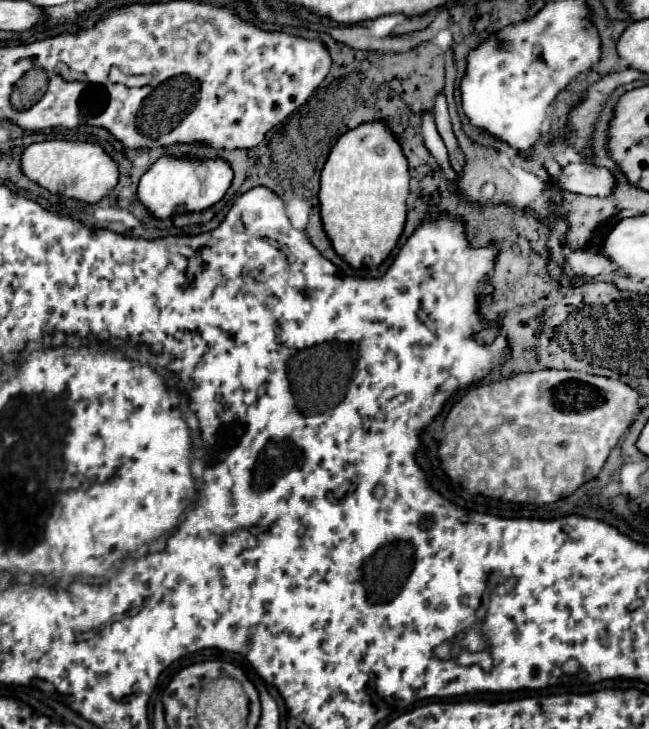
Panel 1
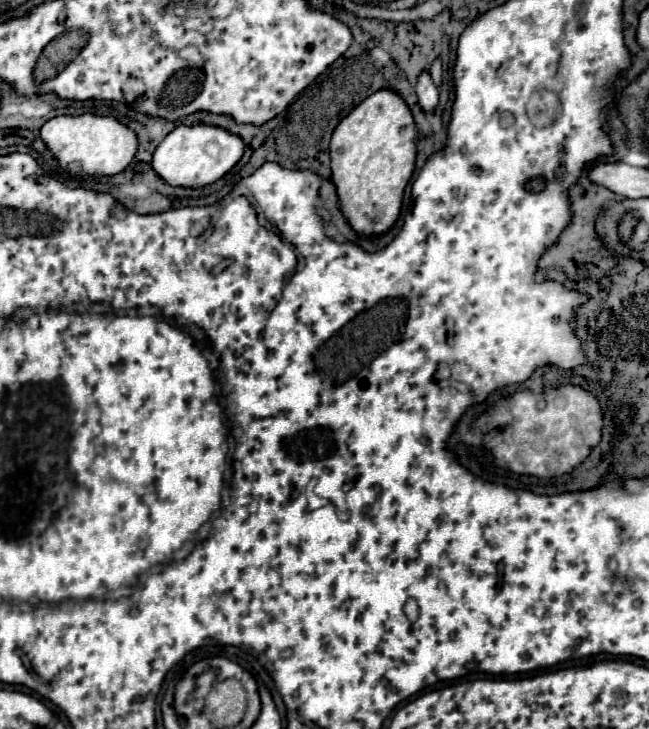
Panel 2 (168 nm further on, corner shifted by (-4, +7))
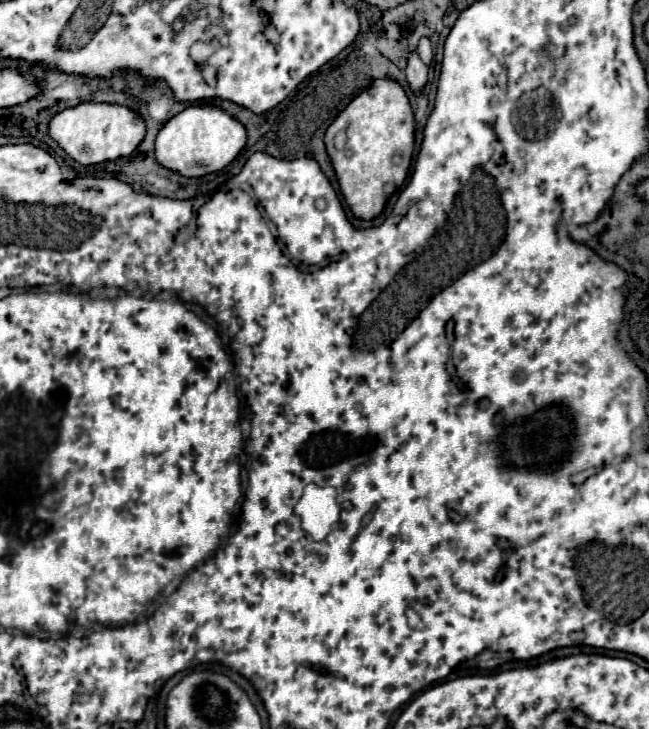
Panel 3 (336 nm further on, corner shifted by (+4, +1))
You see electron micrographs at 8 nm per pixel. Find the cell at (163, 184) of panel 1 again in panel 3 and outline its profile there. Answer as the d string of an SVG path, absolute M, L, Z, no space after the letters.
M188 107L172 117L156 137L156 161L182 177L204 177L230 165L246 145L240 121L216 107Z

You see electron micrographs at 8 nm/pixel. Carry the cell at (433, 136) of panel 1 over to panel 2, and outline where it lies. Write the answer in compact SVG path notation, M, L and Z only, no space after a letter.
M422 71L422 75L418 77L416 95L418 95L418 103L422 105L424 111L434 111L434 107L438 105L438 89L428 71Z

